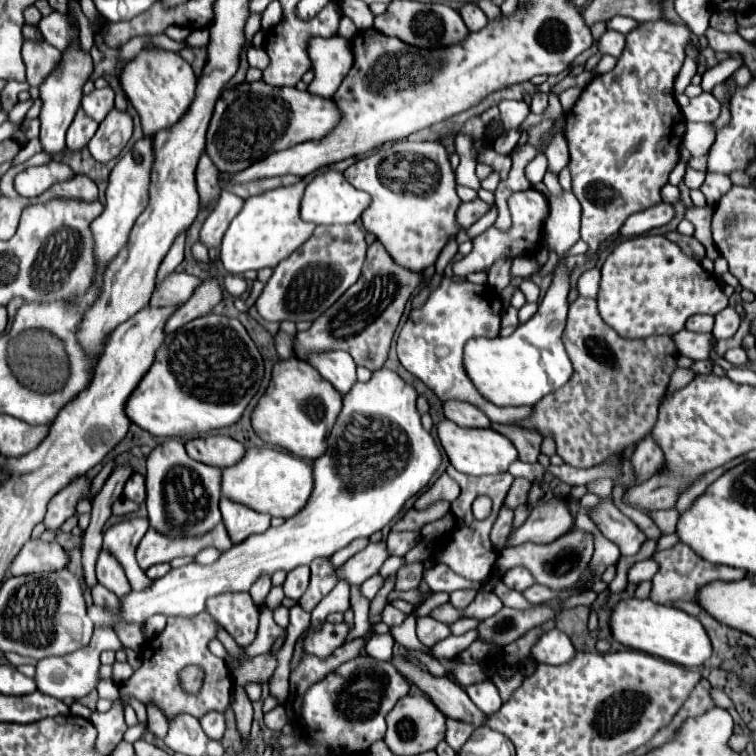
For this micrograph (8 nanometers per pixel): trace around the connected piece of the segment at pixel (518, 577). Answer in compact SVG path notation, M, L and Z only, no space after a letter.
M513 567L509 569L505 575L503 575L503 583L515 591L525 591L527 587L531 587L535 581L533 581L533 575L525 569L525 567Z

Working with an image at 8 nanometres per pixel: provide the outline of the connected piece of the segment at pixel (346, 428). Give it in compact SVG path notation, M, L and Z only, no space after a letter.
M391 369L373 371L373 377L367 383L357 383L343 399L343 409L327 437L327 451L313 461L313 491L309 495L309 503L305 503L299 513L285 519L281 527L269 527L265 533L247 537L243 543L225 551L219 561L211 565L189 563L179 569L171 569L165 577L153 581L153 585L145 591L131 591L125 599L121 599L121 615L125 621L135 621L141 625L155 613L163 613L167 617L193 617L205 611L205 601L213 595L225 591L249 591L251 583L261 573L273 575L277 569L291 571L299 565L309 565L315 557L331 557L353 539L369 537L375 531L381 531L401 511L403 503L429 483L441 465L441 453L431 433L427 433L421 425L415 401L417 391Z

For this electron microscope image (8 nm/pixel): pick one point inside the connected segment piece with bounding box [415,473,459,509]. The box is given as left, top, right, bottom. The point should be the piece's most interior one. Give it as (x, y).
(444, 488)

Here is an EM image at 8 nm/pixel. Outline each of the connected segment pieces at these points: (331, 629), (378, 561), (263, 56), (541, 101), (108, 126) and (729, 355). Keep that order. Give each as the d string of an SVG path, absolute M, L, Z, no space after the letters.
M323 621L321 629L317 629L317 631L307 629L305 639L303 639L303 653L315 655L319 659L327 659L337 647L341 647L345 643L347 631L349 629L345 623L333 625L327 621Z
M385 541L369 543L363 551L353 555L343 567L339 567L339 579L347 579L351 585L361 585L365 579L373 577L381 565L389 559L389 549Z
M250 46L246 50L247 60L250 67L259 67L259 69L265 69L269 65L269 56L264 48L257 49Z
M535 91L533 93L533 99L531 99L531 113L543 113L547 107L547 93L541 93L541 91Z
M113 109L107 115L107 119L101 121L97 133L89 141L89 145L87 145L89 153L99 163L107 163L107 161L115 159L123 151L127 141L131 139L131 131L133 131L133 121L131 121L129 113L127 111L121 113L121 111Z
M737 347L737 349L729 349L729 351L725 353L725 359L727 359L729 363L737 365L737 367L743 367L743 365L749 363L749 357L747 357L745 349L741 349L741 347Z

